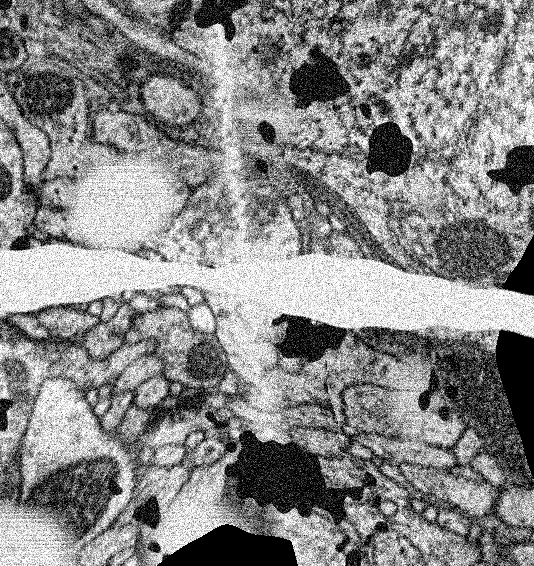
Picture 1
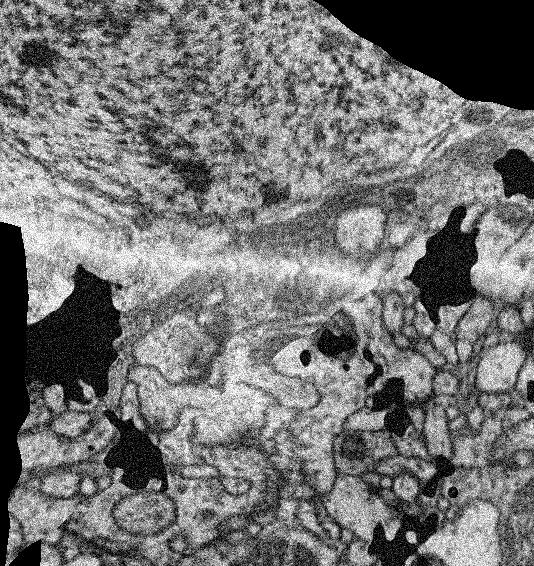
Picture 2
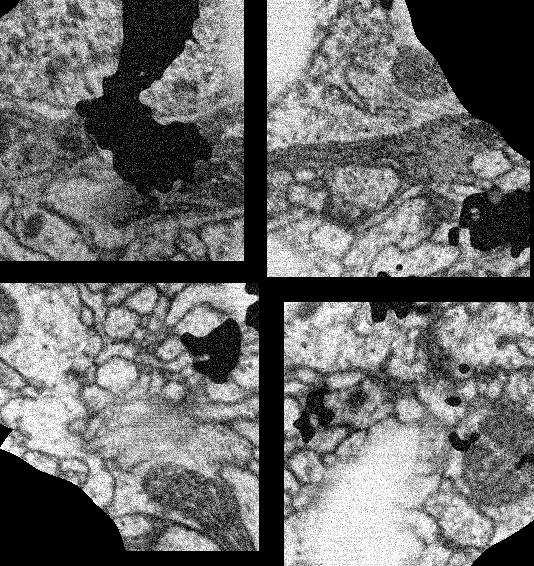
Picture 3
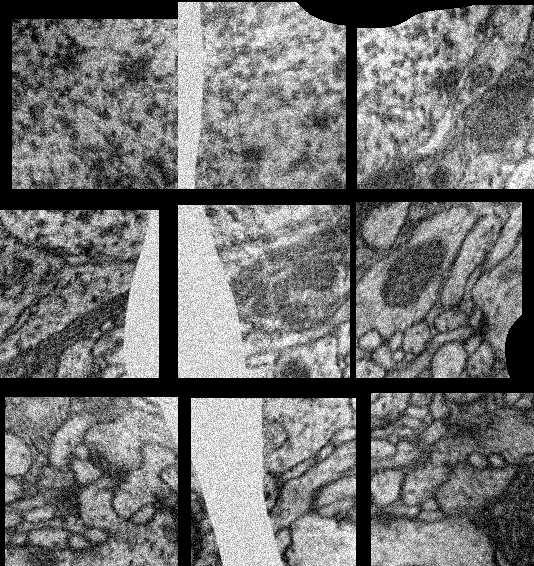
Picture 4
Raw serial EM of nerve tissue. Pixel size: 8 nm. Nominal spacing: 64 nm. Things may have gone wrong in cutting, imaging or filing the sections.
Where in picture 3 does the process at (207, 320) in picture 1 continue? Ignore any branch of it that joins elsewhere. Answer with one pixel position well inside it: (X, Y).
(343, 380)

